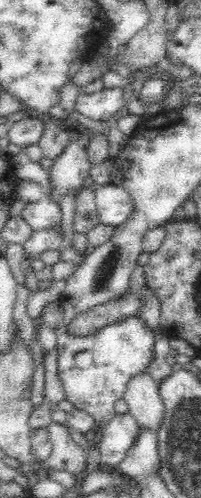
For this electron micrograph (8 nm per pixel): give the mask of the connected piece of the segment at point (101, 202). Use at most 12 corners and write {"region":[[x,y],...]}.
{"region":[[110,184],[97,188],[100,222],[117,227],[133,209],[131,196]]}

